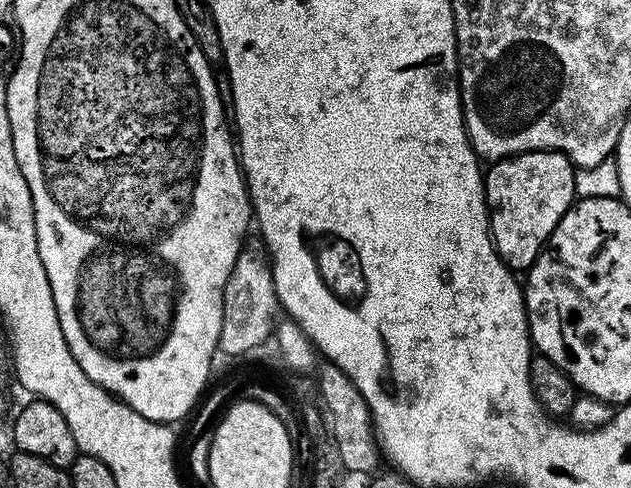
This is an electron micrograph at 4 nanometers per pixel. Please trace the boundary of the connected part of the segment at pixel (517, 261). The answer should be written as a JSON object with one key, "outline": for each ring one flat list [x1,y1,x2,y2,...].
{"outline":[[550,150,526,151,522,155,491,162,489,167,485,172,484,182,494,248,511,271,529,272,542,248,549,244,550,234,554,232,564,213,576,202,576,168,567,155]]}

